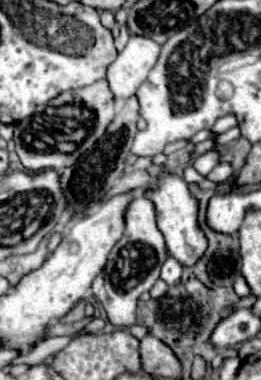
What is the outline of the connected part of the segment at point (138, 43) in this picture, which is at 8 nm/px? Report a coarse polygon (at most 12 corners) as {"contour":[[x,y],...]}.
{"contour":[[131,36],[107,68],[115,100],[135,96],[159,58],[151,38]]}

